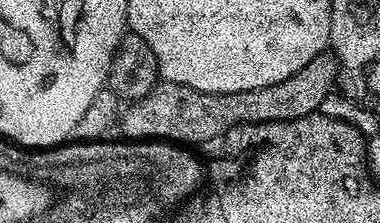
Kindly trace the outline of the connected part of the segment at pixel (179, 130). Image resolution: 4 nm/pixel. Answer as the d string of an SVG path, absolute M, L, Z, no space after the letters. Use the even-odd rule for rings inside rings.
M334 52L318 53L301 71L269 87L252 91L209 93L185 84L164 81L155 85L139 101L132 101L122 110L121 130L127 139L168 140L181 145L194 145L222 138L241 123L289 121L316 112L331 87L339 79L341 63ZM135 137L135 138L131 138Z

